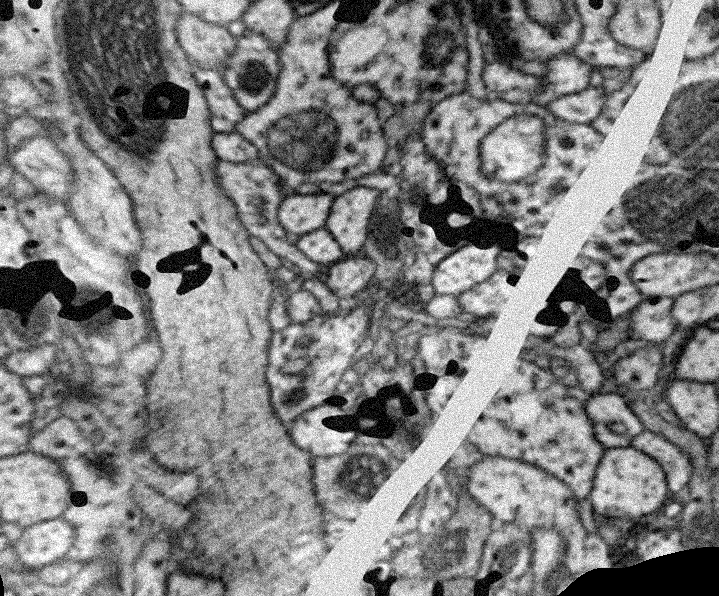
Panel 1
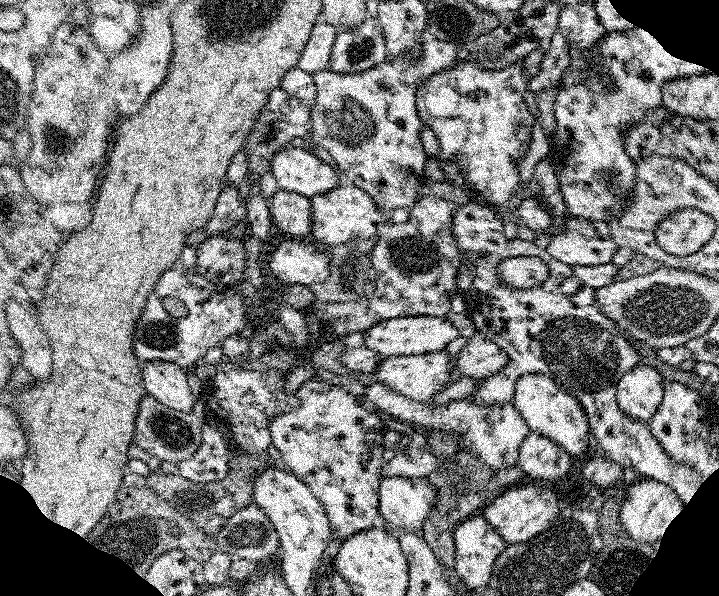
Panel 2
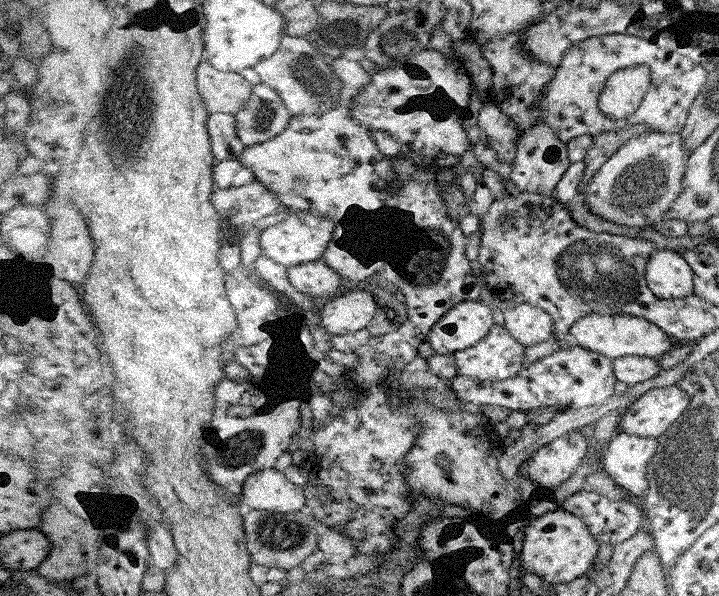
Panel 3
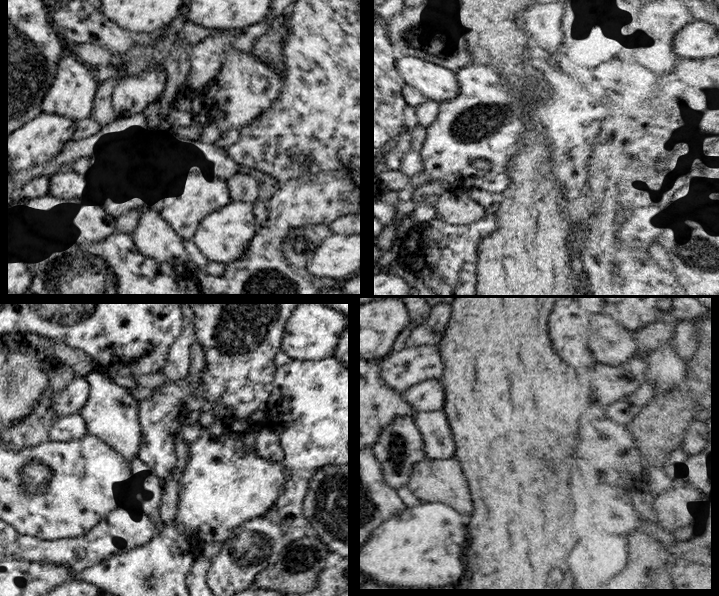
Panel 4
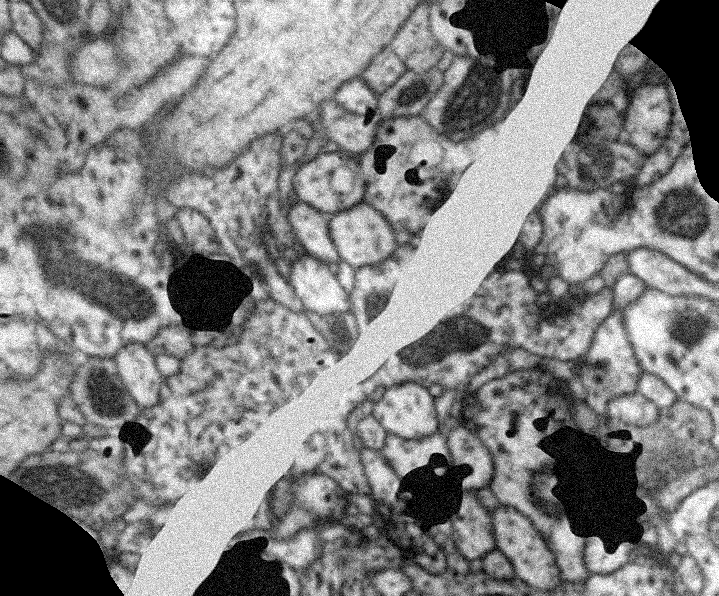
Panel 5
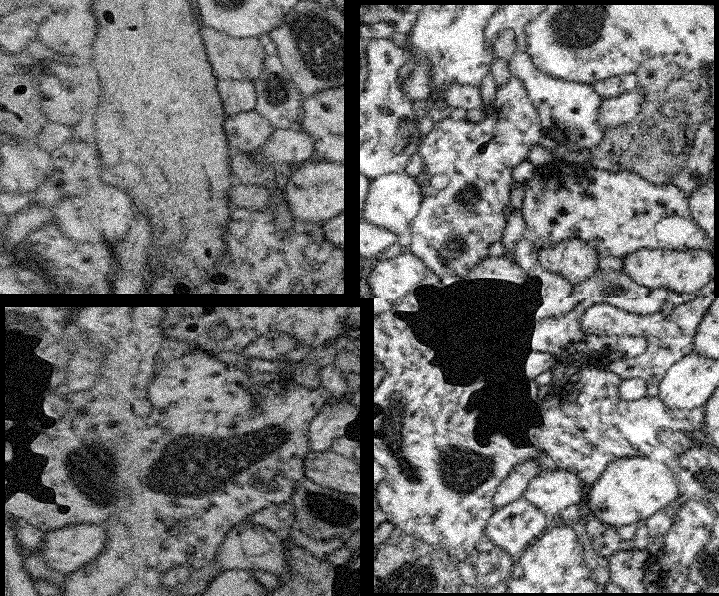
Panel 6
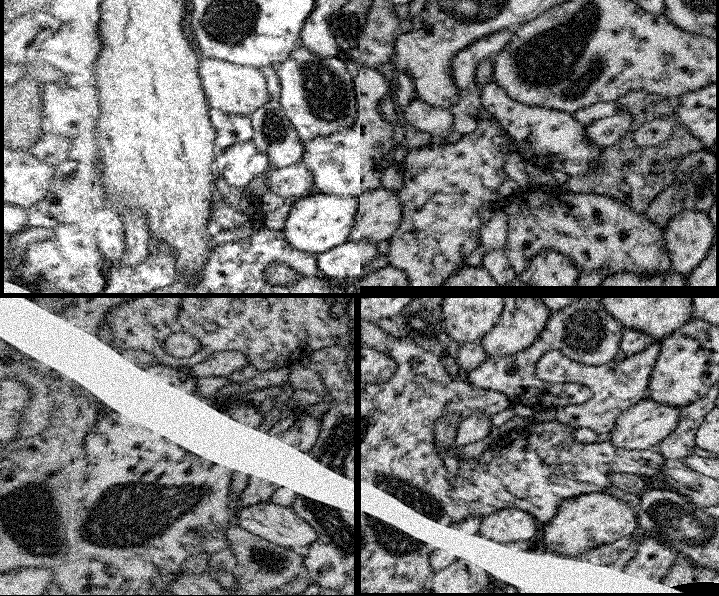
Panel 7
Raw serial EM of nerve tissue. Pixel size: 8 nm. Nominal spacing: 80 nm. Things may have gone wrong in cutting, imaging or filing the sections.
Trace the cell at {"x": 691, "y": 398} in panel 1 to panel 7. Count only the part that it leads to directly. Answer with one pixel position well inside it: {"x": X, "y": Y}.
{"x": 644, "y": 426}

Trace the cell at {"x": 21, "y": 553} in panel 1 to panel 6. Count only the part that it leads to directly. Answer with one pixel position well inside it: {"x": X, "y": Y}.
{"x": 67, "y": 549}

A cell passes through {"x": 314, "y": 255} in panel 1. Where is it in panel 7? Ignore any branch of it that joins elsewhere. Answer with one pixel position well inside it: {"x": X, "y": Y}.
{"x": 351, "y": 260}

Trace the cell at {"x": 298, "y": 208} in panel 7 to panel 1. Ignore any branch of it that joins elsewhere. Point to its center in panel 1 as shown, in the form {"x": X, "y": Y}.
{"x": 300, "y": 214}

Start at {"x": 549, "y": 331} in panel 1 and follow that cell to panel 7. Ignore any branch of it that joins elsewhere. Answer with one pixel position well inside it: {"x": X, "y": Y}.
{"x": 524, "y": 319}

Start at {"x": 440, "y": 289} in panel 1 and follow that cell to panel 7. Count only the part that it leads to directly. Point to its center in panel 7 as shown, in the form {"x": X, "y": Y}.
{"x": 469, "y": 312}

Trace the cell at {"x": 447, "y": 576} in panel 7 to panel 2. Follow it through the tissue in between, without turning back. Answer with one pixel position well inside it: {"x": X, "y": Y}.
{"x": 251, "y": 533}

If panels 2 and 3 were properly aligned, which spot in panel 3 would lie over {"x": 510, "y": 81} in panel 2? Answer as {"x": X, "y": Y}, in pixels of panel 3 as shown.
{"x": 427, "y": 55}

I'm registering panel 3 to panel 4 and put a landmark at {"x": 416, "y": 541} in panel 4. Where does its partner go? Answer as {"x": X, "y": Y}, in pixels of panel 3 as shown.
{"x": 245, "y": 37}

